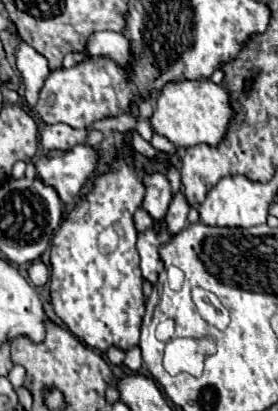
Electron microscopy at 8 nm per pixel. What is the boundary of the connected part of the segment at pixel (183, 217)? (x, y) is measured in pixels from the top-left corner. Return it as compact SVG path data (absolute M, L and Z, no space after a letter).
M183 192L173 194L171 204L169 204L169 212L167 212L167 228L171 234L177 234L187 226L189 210L191 210L191 204L185 200L185 194Z

